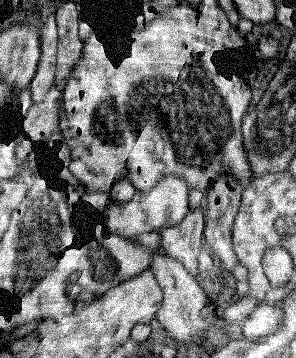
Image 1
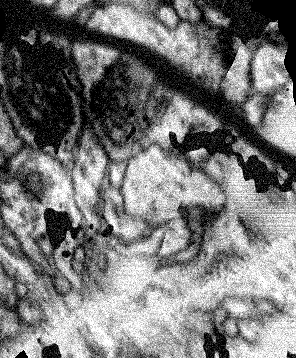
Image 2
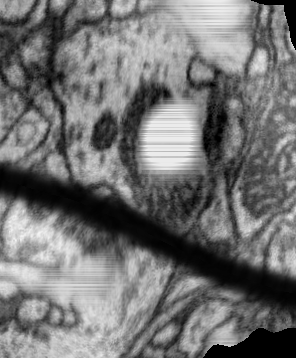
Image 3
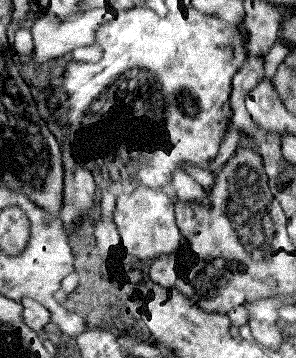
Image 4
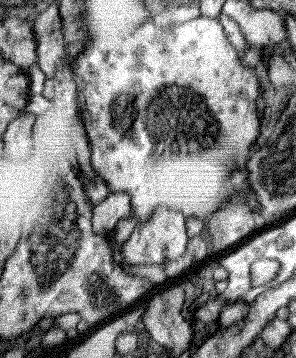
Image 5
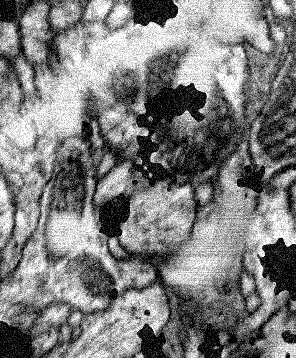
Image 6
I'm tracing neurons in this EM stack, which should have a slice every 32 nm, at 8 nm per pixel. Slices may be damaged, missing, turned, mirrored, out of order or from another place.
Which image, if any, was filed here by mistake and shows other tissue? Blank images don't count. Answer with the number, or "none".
none

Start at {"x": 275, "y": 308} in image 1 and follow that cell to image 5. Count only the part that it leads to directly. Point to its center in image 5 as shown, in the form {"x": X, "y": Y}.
{"x": 230, "y": 315}

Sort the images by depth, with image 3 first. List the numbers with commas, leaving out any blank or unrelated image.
3, 4, 6, 2, 5, 1

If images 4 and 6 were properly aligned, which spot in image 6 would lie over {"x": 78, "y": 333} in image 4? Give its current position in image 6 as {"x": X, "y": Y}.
{"x": 231, "y": 347}

